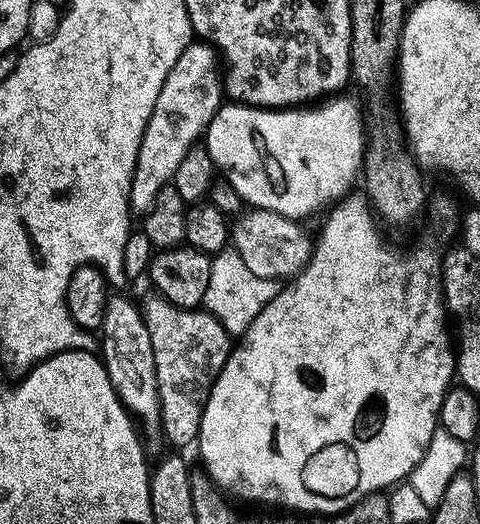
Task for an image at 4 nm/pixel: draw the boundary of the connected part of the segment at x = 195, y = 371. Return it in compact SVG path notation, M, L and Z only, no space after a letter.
M140 273L137 277L136 291L144 295L138 299L138 308L146 329L150 331L150 345L154 345L163 438L168 438L176 449L184 449L180 447L188 447L191 443L193 446L200 437L202 413L212 386L216 384L216 378L222 373L233 349L233 336L228 334L223 321L211 311L176 307L153 293L152 281L147 274Z

